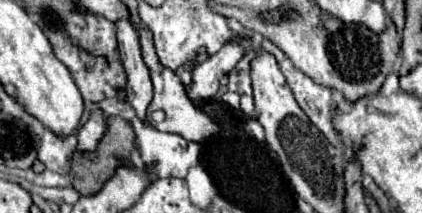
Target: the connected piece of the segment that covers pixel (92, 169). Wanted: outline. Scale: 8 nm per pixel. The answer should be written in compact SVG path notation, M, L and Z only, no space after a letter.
M108 117L106 121L106 133L104 137L98 141L98 149L90 151L90 153L74 153L72 155L72 169L70 169L70 179L72 179L72 187L80 193L80 195L94 195L96 191L100 191L100 187L104 185L104 181L108 181L114 173L114 169L118 165L128 165L128 153L134 149L134 131L130 127L130 123L122 117Z

